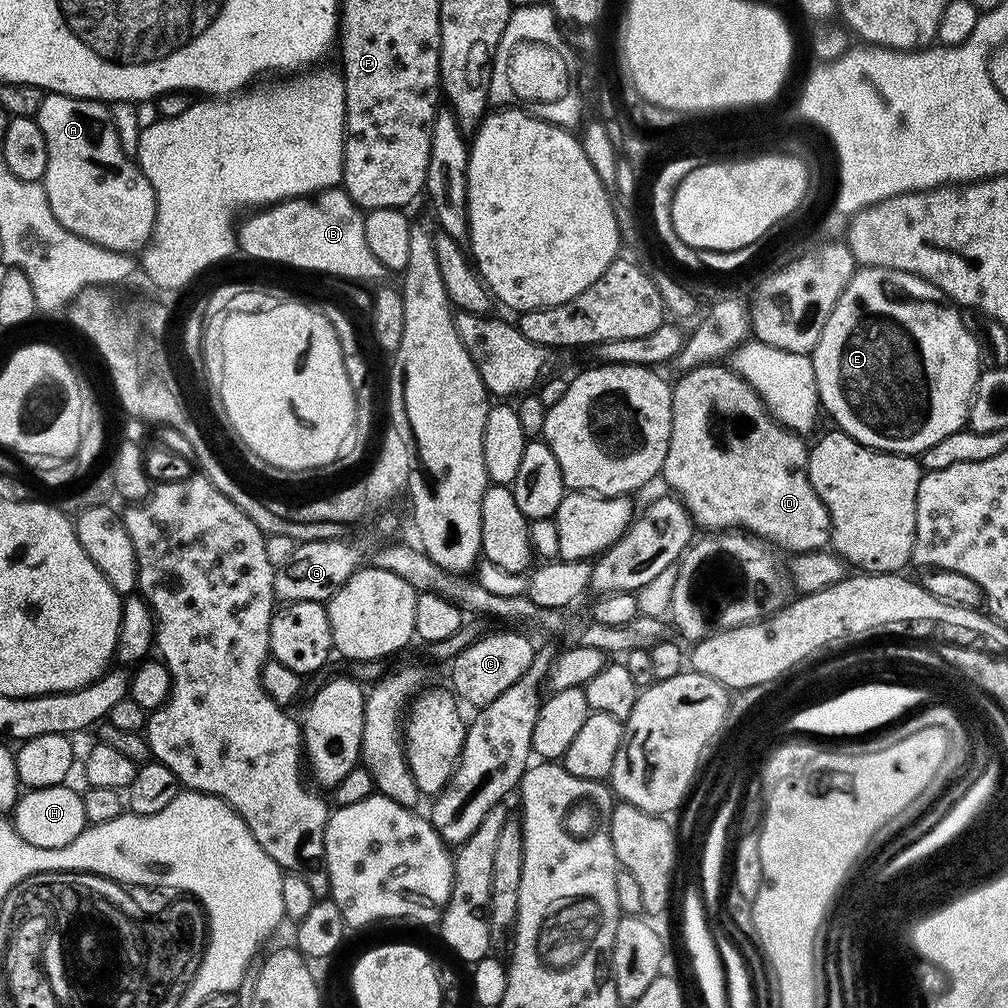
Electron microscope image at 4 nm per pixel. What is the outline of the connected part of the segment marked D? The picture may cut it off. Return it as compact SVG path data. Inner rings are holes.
M723 363L703 364L697 368L689 368L683 373L684 377L680 381L672 384L672 421L670 422L670 442L666 450L664 467L662 469L662 480L669 484L671 491L682 501L684 508L692 516L692 523L697 529L708 528L704 530L743 530L769 545L777 544L780 548L785 548L791 554L801 552L818 552L829 547L832 538L832 523L830 514L814 494L814 488L808 481L808 450L809 445L804 444L803 435L791 432L785 428L779 420L768 413L768 409L760 400L758 393L749 386L739 374L733 372L731 367Z

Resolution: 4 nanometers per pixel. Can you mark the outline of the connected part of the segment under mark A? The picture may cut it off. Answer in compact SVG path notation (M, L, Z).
M61 92L45 95L34 118L46 138L46 174L42 181L50 210L68 231L106 250L139 253L148 247L156 225L156 195L150 178L140 172L140 165L127 156L119 144L109 105L98 100L78 100Z

